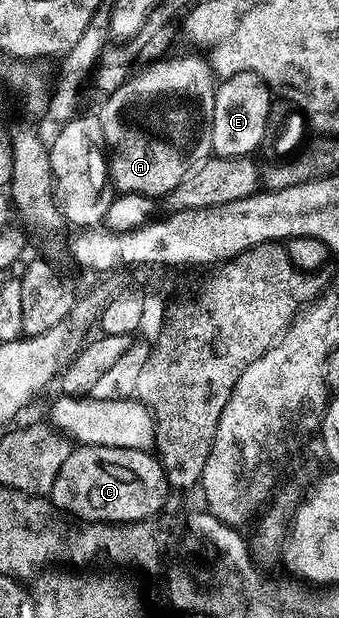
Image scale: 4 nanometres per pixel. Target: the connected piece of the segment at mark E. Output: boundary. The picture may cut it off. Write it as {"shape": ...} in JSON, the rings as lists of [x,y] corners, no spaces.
{"shape":[[[252,71],[236,73],[222,79],[216,95],[214,150],[219,156],[237,155],[250,157],[266,139],[270,127],[270,110],[274,107],[272,88],[261,76]]]}

